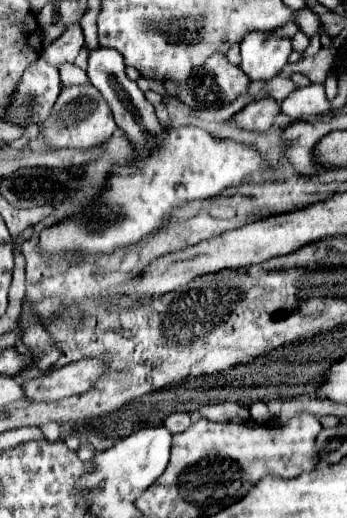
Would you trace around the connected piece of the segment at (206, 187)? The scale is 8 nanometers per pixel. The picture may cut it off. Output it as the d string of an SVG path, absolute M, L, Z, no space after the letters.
M98 46L88 54L86 72L90 84L100 90L112 108L116 124L128 134L128 138L136 146L144 146L146 142L146 158L142 152L134 164L114 168L104 196L84 216L74 216L42 232L40 248L48 258L56 258L66 252L80 254L80 250L110 254L118 246L138 242L156 232L166 224L166 218L176 206L212 198L230 186L242 184L248 174L270 168L254 148L232 140L216 140L202 128L162 128L152 104L144 98L144 92L136 86L136 82L128 80L124 68L124 58L112 48Z

